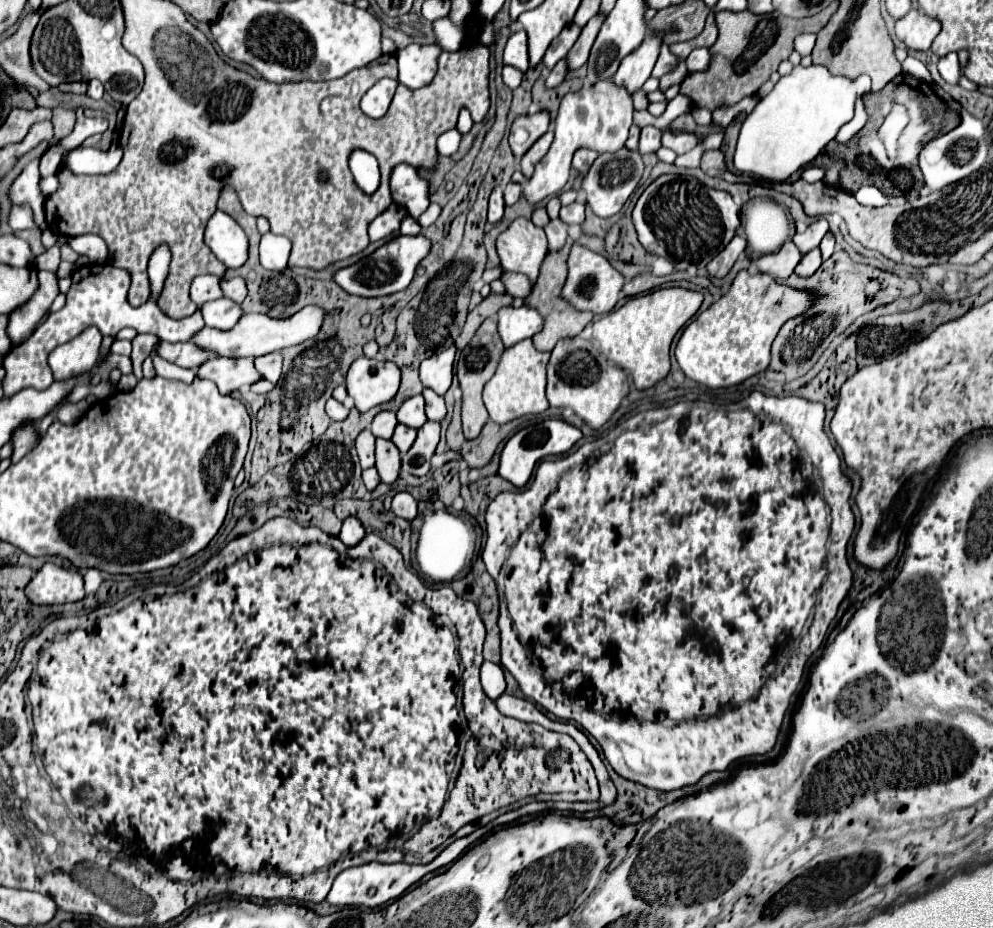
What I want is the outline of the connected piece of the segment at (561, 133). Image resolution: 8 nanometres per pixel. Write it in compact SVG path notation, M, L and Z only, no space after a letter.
M613 80L583 86L579 92L565 94L555 120L555 140L549 152L535 164L533 176L527 180L523 188L523 198L529 204L541 204L545 198L559 194L565 182L569 180L573 150L587 146L597 152L617 152L625 146L625 138L629 136L631 124L633 124L631 94L625 94L625 90L617 90L617 86L613 86Z

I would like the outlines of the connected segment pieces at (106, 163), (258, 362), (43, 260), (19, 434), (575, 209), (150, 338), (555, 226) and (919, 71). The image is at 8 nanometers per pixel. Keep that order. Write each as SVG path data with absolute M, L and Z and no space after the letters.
M117 142L111 144L109 150L99 150L95 146L77 148L67 154L65 166L77 174L105 174L113 172L121 162L121 146Z
M279 352L259 356L253 360L253 364L263 380L269 380L275 384L281 378L281 354Z
M55 244L55 246L51 246L51 248L47 248L41 256L37 256L35 258L35 266L39 268L39 270L57 270L57 266L59 266L59 244Z
M23 426L21 430L17 430L13 434L13 456L11 460L13 462L19 462L35 444L37 444L37 432L35 432L35 426Z
M573 202L569 206L561 206L559 218L565 224L583 224L583 220L585 220L585 204L583 202Z
M137 334L133 338L133 352L131 352L131 362L133 362L133 374L137 376L137 380L143 378L141 374L141 364L143 360L153 352L155 344L159 342L159 338L155 334Z
M551 220L543 230L547 234L549 248L553 248L555 252L561 250L563 244L565 244L565 240L567 240L567 226L561 220Z
M911 55L901 63L902 72L912 75L919 80L931 83L932 78L930 72L927 70L925 64Z

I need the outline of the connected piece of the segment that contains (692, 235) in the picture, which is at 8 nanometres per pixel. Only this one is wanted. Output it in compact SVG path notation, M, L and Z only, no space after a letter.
M665 174L647 186L639 196L633 222L639 234L639 242L651 254L663 256L677 270L687 270L689 266L701 268L725 248L739 228L739 206L727 192L713 190L693 176Z

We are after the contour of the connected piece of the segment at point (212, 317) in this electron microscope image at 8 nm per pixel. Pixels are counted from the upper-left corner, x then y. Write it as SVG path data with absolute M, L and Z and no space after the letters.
M229 298L211 300L199 306L199 312L205 320L205 326L217 328L217 330L229 330L229 326L235 326L237 318L241 318L241 308Z

